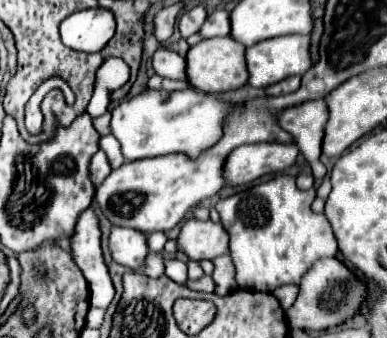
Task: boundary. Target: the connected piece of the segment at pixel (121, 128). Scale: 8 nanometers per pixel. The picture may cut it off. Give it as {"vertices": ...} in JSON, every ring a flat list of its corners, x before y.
{"vertices":[[144,90,142,94,122,100,112,110,112,134,122,146,122,154,128,162,164,156,172,152,188,154,196,158,202,150,216,144,222,136,222,122,228,114,230,104,216,100,210,94,196,90,166,92,166,90]]}

